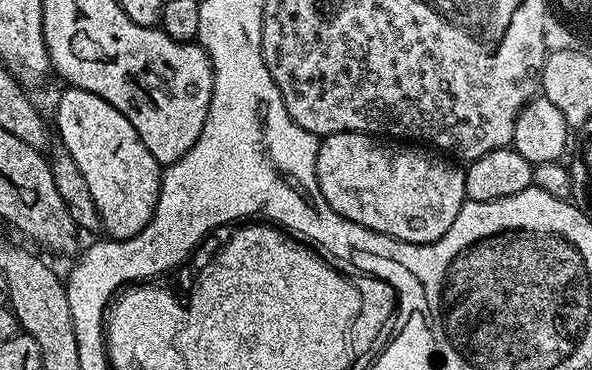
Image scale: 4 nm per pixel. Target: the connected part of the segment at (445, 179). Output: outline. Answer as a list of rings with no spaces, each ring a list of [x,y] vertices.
[[[336,132],[326,136],[317,146],[317,181],[319,182],[319,190],[323,194],[323,198],[327,198],[331,210],[335,210],[340,216],[355,222],[359,226],[370,228],[373,232],[378,232],[403,242],[434,244],[439,238],[443,238],[443,234],[447,234],[447,230],[451,230],[451,222],[455,222],[459,210],[465,205],[465,173],[460,167],[456,168],[458,165],[452,159],[442,158],[440,155],[437,155],[438,157],[428,156],[427,153],[420,152],[417,148],[420,147],[410,146],[405,142],[390,142],[388,139],[378,138],[368,132]]]

